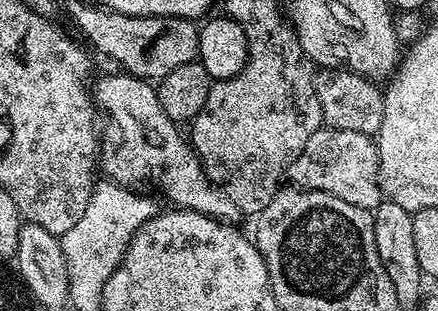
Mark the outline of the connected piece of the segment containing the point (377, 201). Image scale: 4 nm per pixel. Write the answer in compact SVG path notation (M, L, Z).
M322 126L318 132L311 134L307 146L303 146L303 154L291 162L287 176L298 188L317 188L321 192L335 194L335 198L343 198L343 202L351 202L351 206L375 210L383 202L377 141L367 134L355 134L355 130L335 130Z

